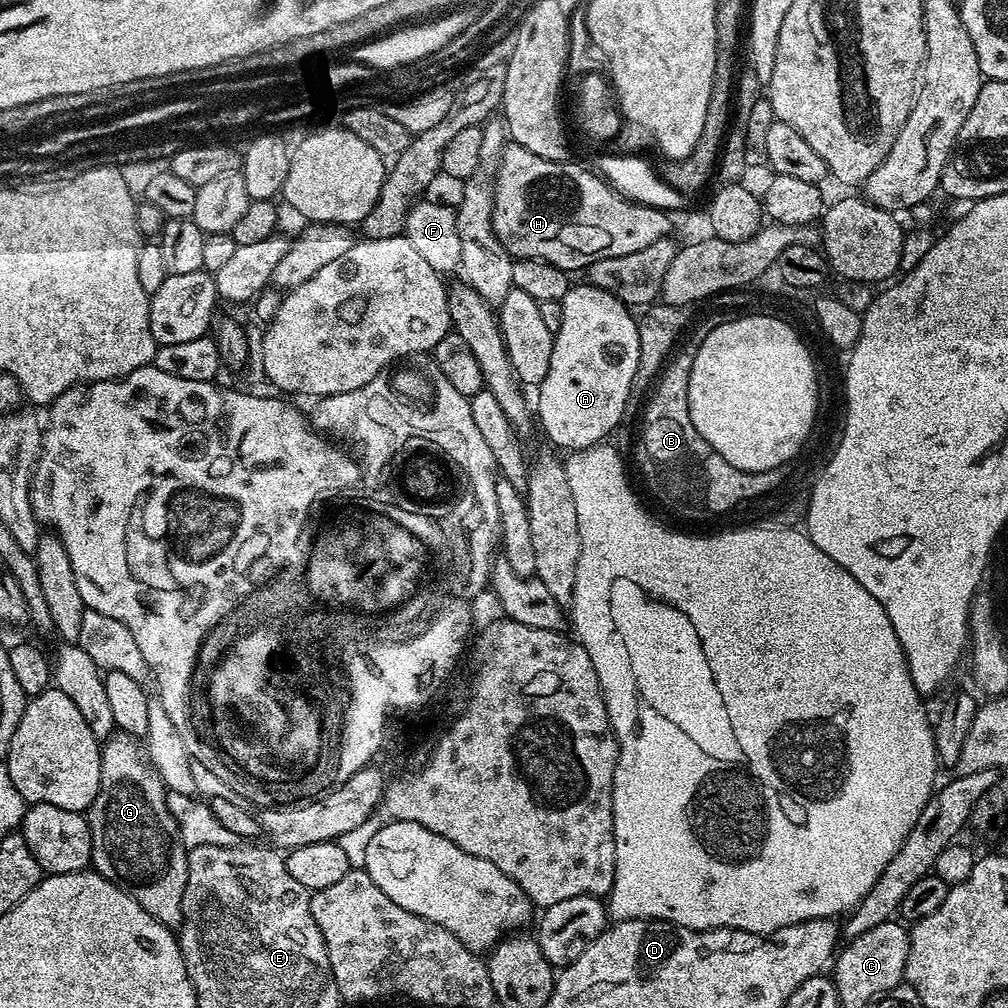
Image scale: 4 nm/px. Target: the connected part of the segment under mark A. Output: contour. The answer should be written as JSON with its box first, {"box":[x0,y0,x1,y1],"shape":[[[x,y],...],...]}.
{"box":[536,282,641,452],"shape":[[[581,282],[571,285],[560,304],[560,328],[563,331],[553,337],[550,368],[537,389],[536,418],[554,445],[570,450],[569,452],[577,452],[607,439],[625,419],[626,399],[629,397],[638,368],[641,336],[637,317],[632,316],[633,311],[629,305],[624,304],[616,295],[593,284]]]}

